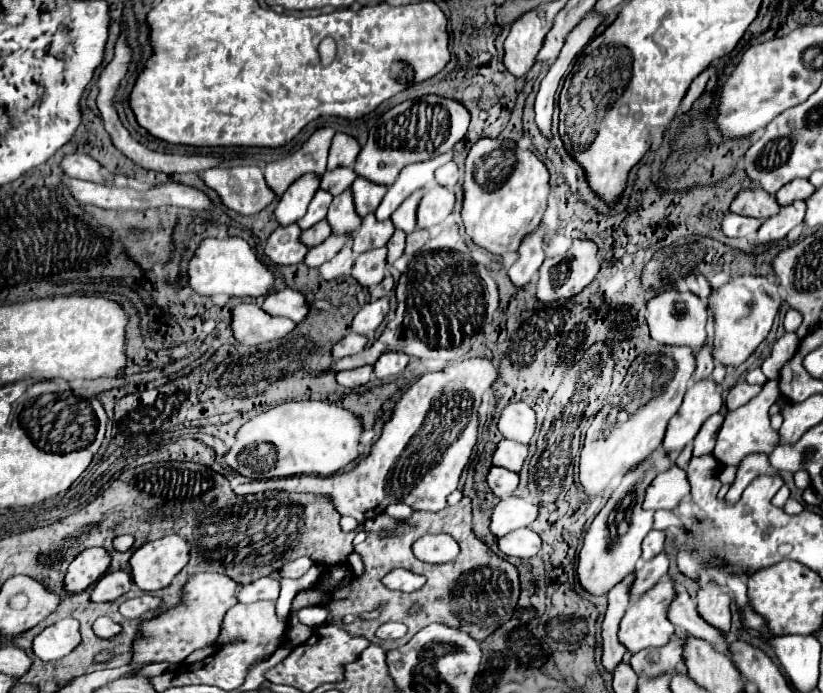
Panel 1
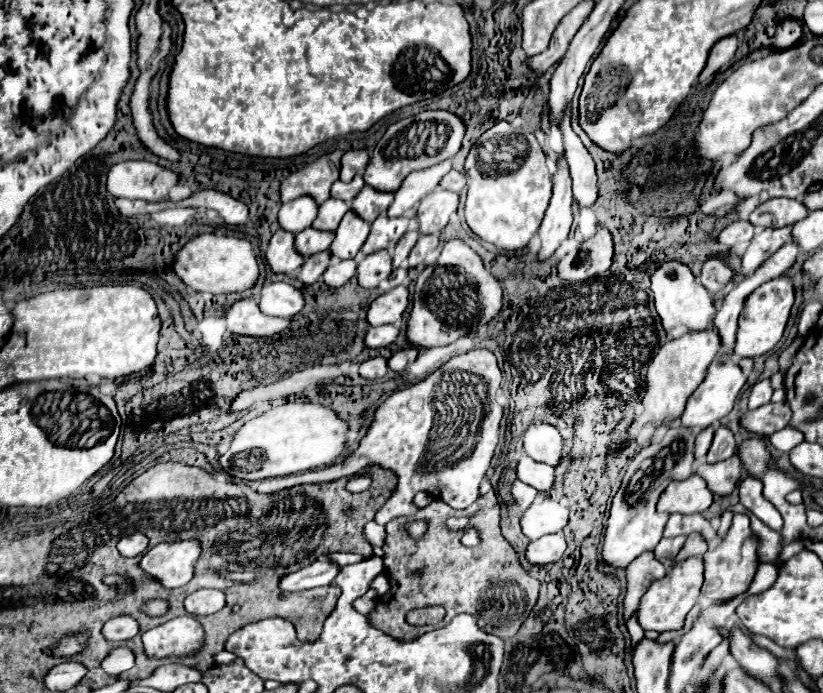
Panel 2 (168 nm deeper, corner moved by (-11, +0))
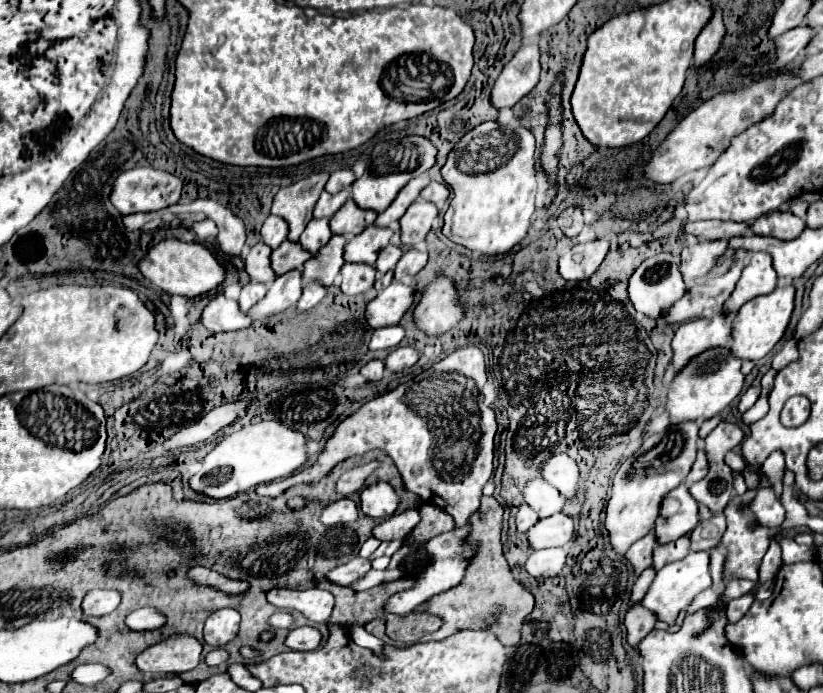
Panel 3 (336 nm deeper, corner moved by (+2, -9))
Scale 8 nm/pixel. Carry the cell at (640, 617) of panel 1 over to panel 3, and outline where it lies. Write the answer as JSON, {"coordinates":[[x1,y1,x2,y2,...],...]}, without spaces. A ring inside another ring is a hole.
{"coordinates":[[691,552,691,554,687,554,687,558,683,558,679,562,671,562,657,572,655,582,651,584,649,592,643,598,643,606,653,610,661,622,667,622,669,626,673,626,677,614,681,610,685,610,691,604,691,600,709,586,711,586,709,552]]}

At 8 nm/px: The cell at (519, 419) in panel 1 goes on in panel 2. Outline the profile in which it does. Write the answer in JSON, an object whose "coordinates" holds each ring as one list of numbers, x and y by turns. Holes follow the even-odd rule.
{"coordinates":[[532,423,524,433,524,451,542,463,556,467,558,459,562,457,562,437,556,427,548,423]]}

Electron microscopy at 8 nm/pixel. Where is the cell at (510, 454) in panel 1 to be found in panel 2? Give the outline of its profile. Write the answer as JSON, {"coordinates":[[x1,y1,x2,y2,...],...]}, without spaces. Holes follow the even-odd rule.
{"coordinates":[[522,455,516,465,516,477,520,481,536,487,538,491,548,491,554,481,554,469,544,463,536,463,528,455]]}

